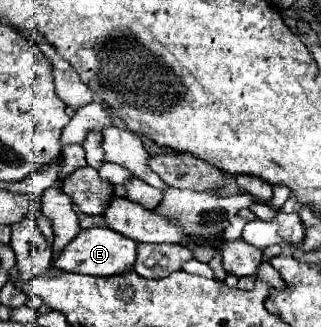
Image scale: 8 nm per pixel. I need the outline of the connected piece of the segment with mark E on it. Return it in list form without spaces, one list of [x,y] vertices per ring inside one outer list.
[[[81,229],[77,237],[63,247],[63,251],[51,261],[55,269],[63,269],[69,273],[81,275],[113,275],[125,269],[133,269],[133,261],[137,257],[137,241],[121,237],[121,233],[113,233],[113,229]]]

